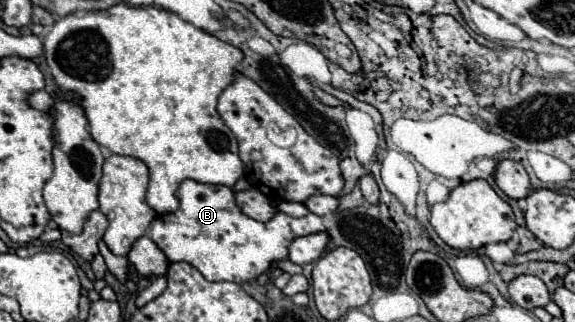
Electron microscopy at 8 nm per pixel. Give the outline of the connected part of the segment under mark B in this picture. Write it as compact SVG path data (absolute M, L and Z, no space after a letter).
M183 180L177 194L179 210L159 214L151 222L151 240L165 252L169 262L189 262L207 280L229 280L241 284L259 278L273 266L273 262L287 260L289 244L295 238L325 230L321 216L317 214L293 218L277 212L277 216L267 223L247 218L247 214L235 206L235 192L229 186Z

